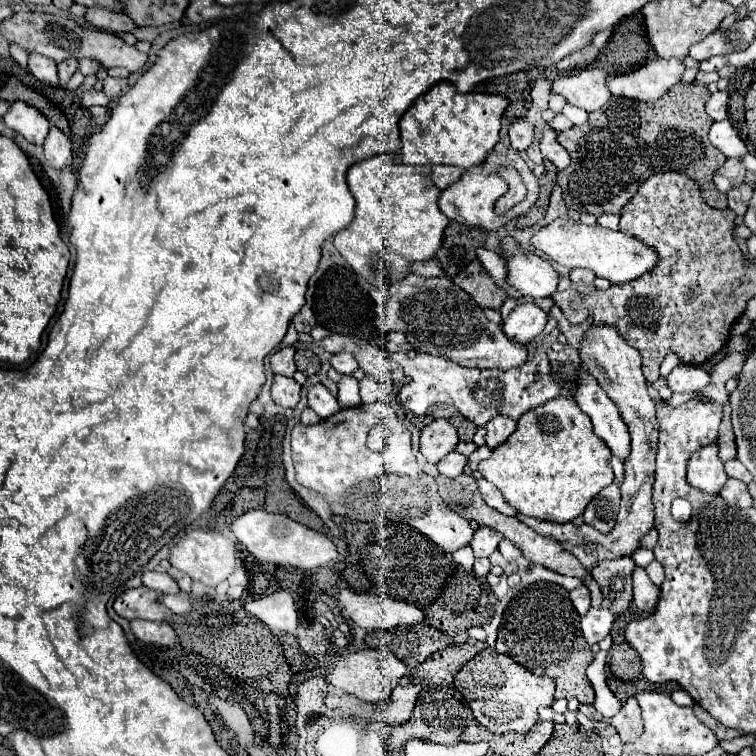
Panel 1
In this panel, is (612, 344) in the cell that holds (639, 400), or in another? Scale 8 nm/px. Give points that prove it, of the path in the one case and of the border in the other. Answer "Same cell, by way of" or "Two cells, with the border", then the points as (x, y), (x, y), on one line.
Same cell, by way of (634, 401)

